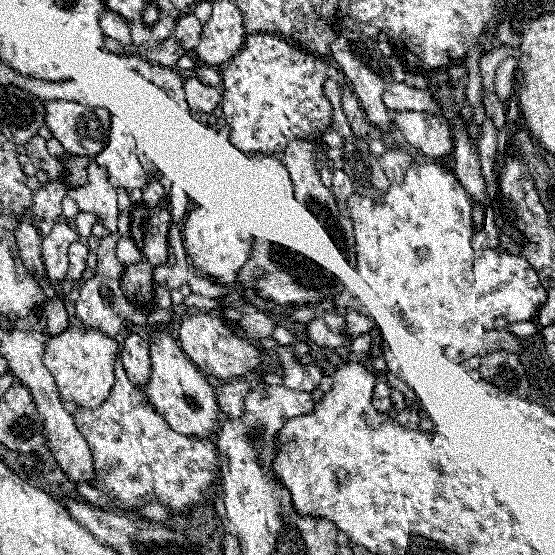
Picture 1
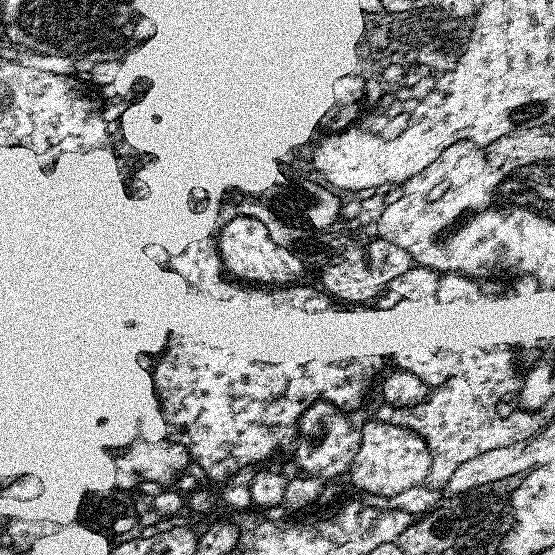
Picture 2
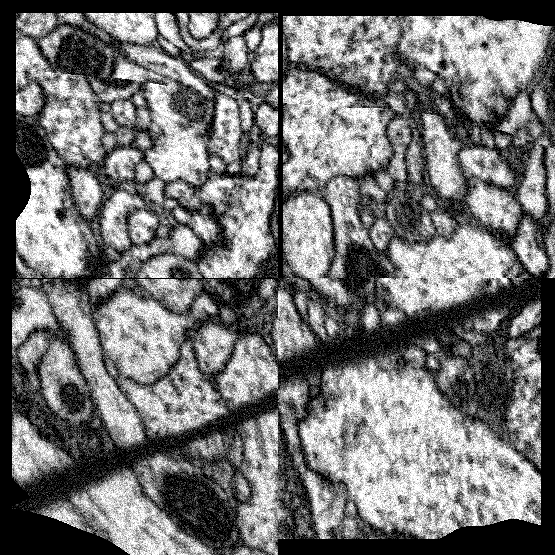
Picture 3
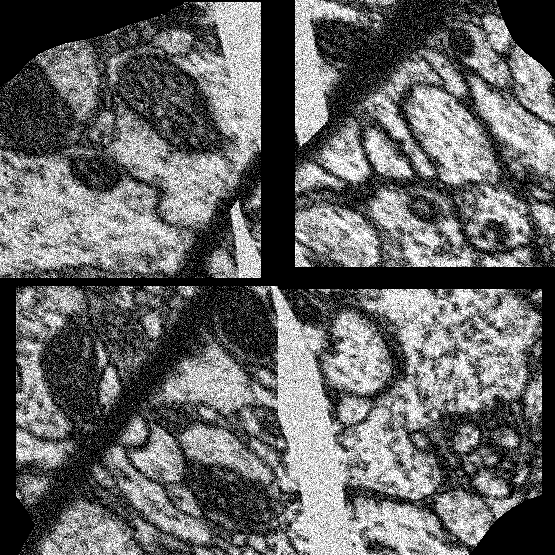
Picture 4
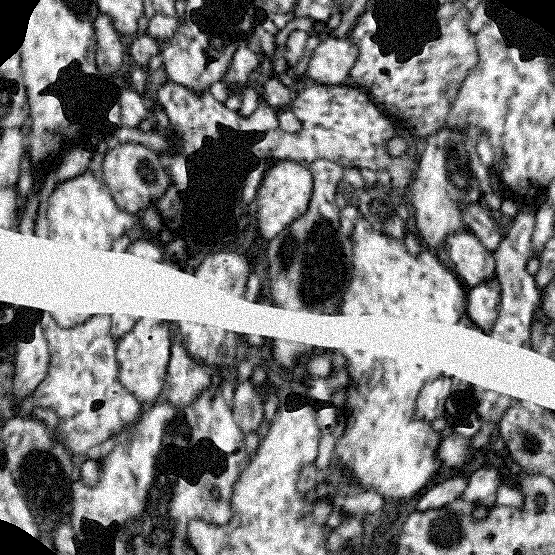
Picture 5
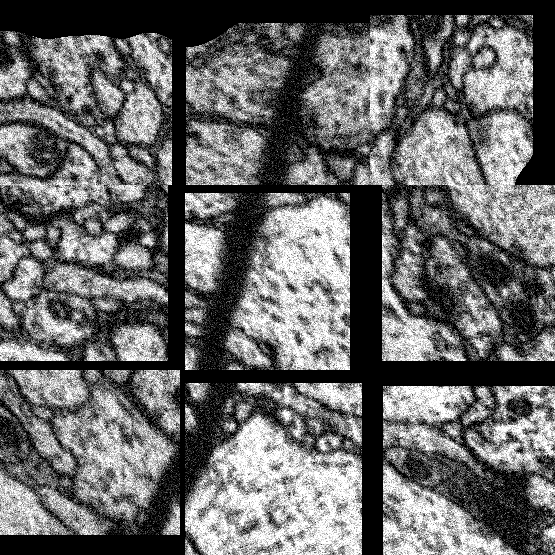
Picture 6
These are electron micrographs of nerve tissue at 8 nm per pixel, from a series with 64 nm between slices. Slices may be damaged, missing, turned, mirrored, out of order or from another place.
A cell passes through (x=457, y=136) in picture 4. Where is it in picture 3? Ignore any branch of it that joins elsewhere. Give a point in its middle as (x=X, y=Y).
(x=140, y=335)

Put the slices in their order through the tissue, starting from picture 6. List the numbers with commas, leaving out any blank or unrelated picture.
6, 1, 3, 5, 2, 4

